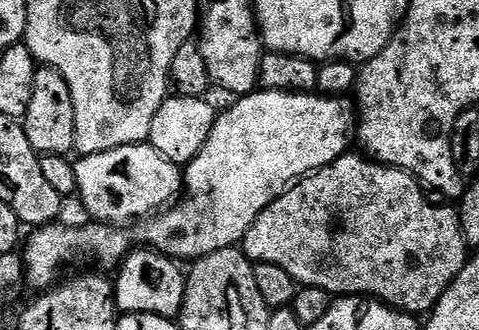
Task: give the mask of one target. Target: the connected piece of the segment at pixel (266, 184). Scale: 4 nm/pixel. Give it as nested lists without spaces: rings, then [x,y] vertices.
[[[255,91],[247,93],[244,97],[237,98],[233,103],[235,105],[232,106],[231,109],[226,109],[223,113],[221,110],[221,112],[215,116],[212,135],[208,135],[208,143],[204,143],[200,155],[196,155],[196,159],[192,159],[189,165],[185,166],[184,196],[177,204],[167,208],[165,211],[159,212],[157,215],[151,215],[137,223],[131,224],[129,227],[115,227],[112,225],[103,225],[101,223],[86,223],[90,225],[82,225],[77,229],[74,225],[51,223],[45,227],[35,228],[33,232],[31,232],[34,234],[31,235],[30,242],[26,245],[26,253],[24,252],[25,284],[30,284],[31,287],[34,288],[34,291],[45,291],[51,288],[51,286],[59,280],[58,272],[60,272],[65,265],[72,264],[73,261],[99,261],[102,265],[113,265],[114,267],[117,266],[135,247],[149,247],[151,250],[157,250],[161,254],[166,254],[169,258],[181,259],[180,257],[183,257],[183,259],[186,260],[186,263],[190,263],[199,257],[207,257],[221,249],[232,249],[241,246],[242,240],[246,237],[246,232],[252,227],[252,223],[256,223],[256,219],[269,205],[271,205],[271,203],[273,203],[274,200],[276,200],[276,198],[280,195],[284,195],[291,185],[301,181],[303,177],[308,177],[312,173],[317,173],[319,169],[324,168],[326,165],[331,165],[336,159],[347,156],[349,149],[346,148],[349,147],[350,141],[352,145],[352,130],[356,125],[356,113],[349,100],[340,97],[323,97],[317,92],[281,93],[280,91]]]

